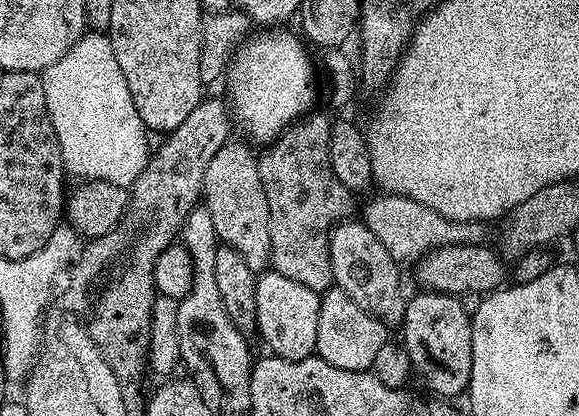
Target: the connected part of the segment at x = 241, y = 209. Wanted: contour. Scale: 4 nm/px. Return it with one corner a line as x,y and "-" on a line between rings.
229,141
218,153
204,174
203,206
214,221
214,233
221,244
228,246
257,273
269,270
272,261
270,237
270,205
266,201
264,179
260,176
257,156
252,156
240,143

